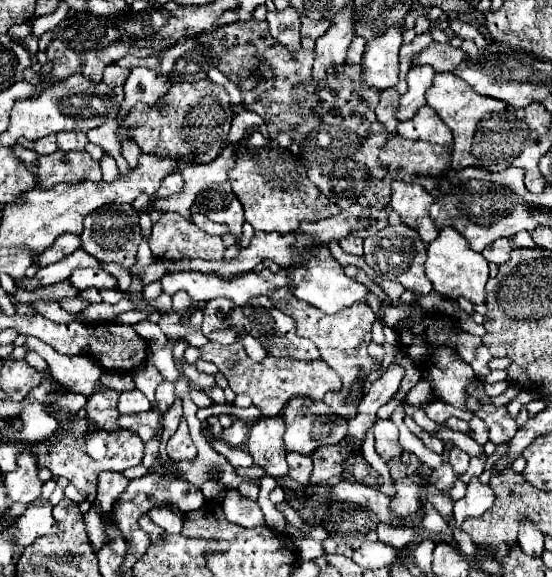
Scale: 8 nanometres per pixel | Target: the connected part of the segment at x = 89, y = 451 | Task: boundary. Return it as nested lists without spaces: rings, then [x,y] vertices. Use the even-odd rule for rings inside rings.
[[[76,418],[72,432],[68,436],[60,438],[50,452],[44,442],[36,444],[34,452],[38,456],[38,466],[48,468],[54,476],[68,478],[78,488],[78,492],[88,492],[92,496],[96,490],[96,478],[100,472],[104,472],[104,470],[122,472],[122,470],[138,466],[142,462],[144,442],[142,442],[142,438],[138,438],[138,434],[130,434],[130,430],[116,430],[116,432],[96,430],[86,436],[86,442],[76,442],[76,438],[82,434],[86,434],[86,420]]]

